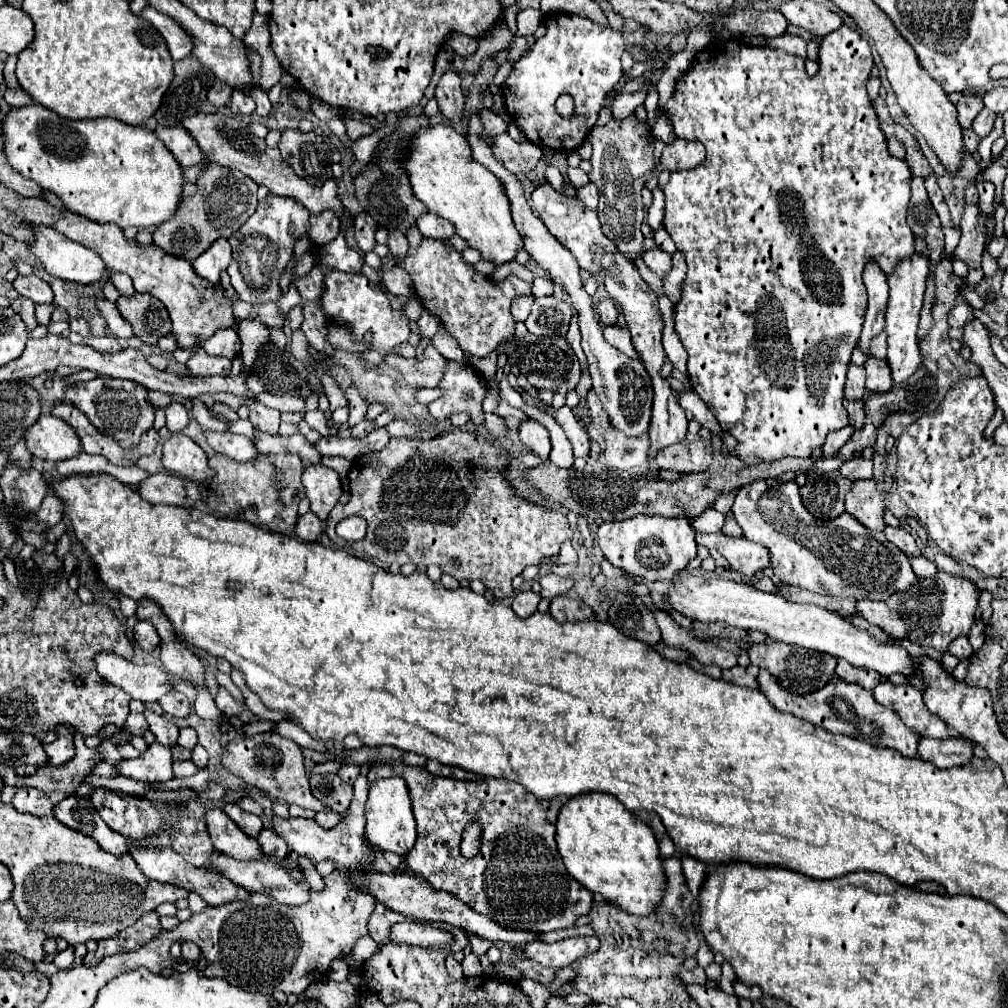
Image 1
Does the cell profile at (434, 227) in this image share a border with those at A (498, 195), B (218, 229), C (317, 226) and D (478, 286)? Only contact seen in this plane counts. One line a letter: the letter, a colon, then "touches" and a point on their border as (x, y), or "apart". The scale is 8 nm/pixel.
A: touches (444, 218)
B: apart
C: apart
D: touches (435, 238)

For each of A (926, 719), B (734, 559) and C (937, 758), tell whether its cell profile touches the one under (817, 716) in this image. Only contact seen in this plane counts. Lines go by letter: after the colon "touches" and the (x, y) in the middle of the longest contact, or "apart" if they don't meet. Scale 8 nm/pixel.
A: touches (896, 713)
B: apart
C: touches (917, 746)

